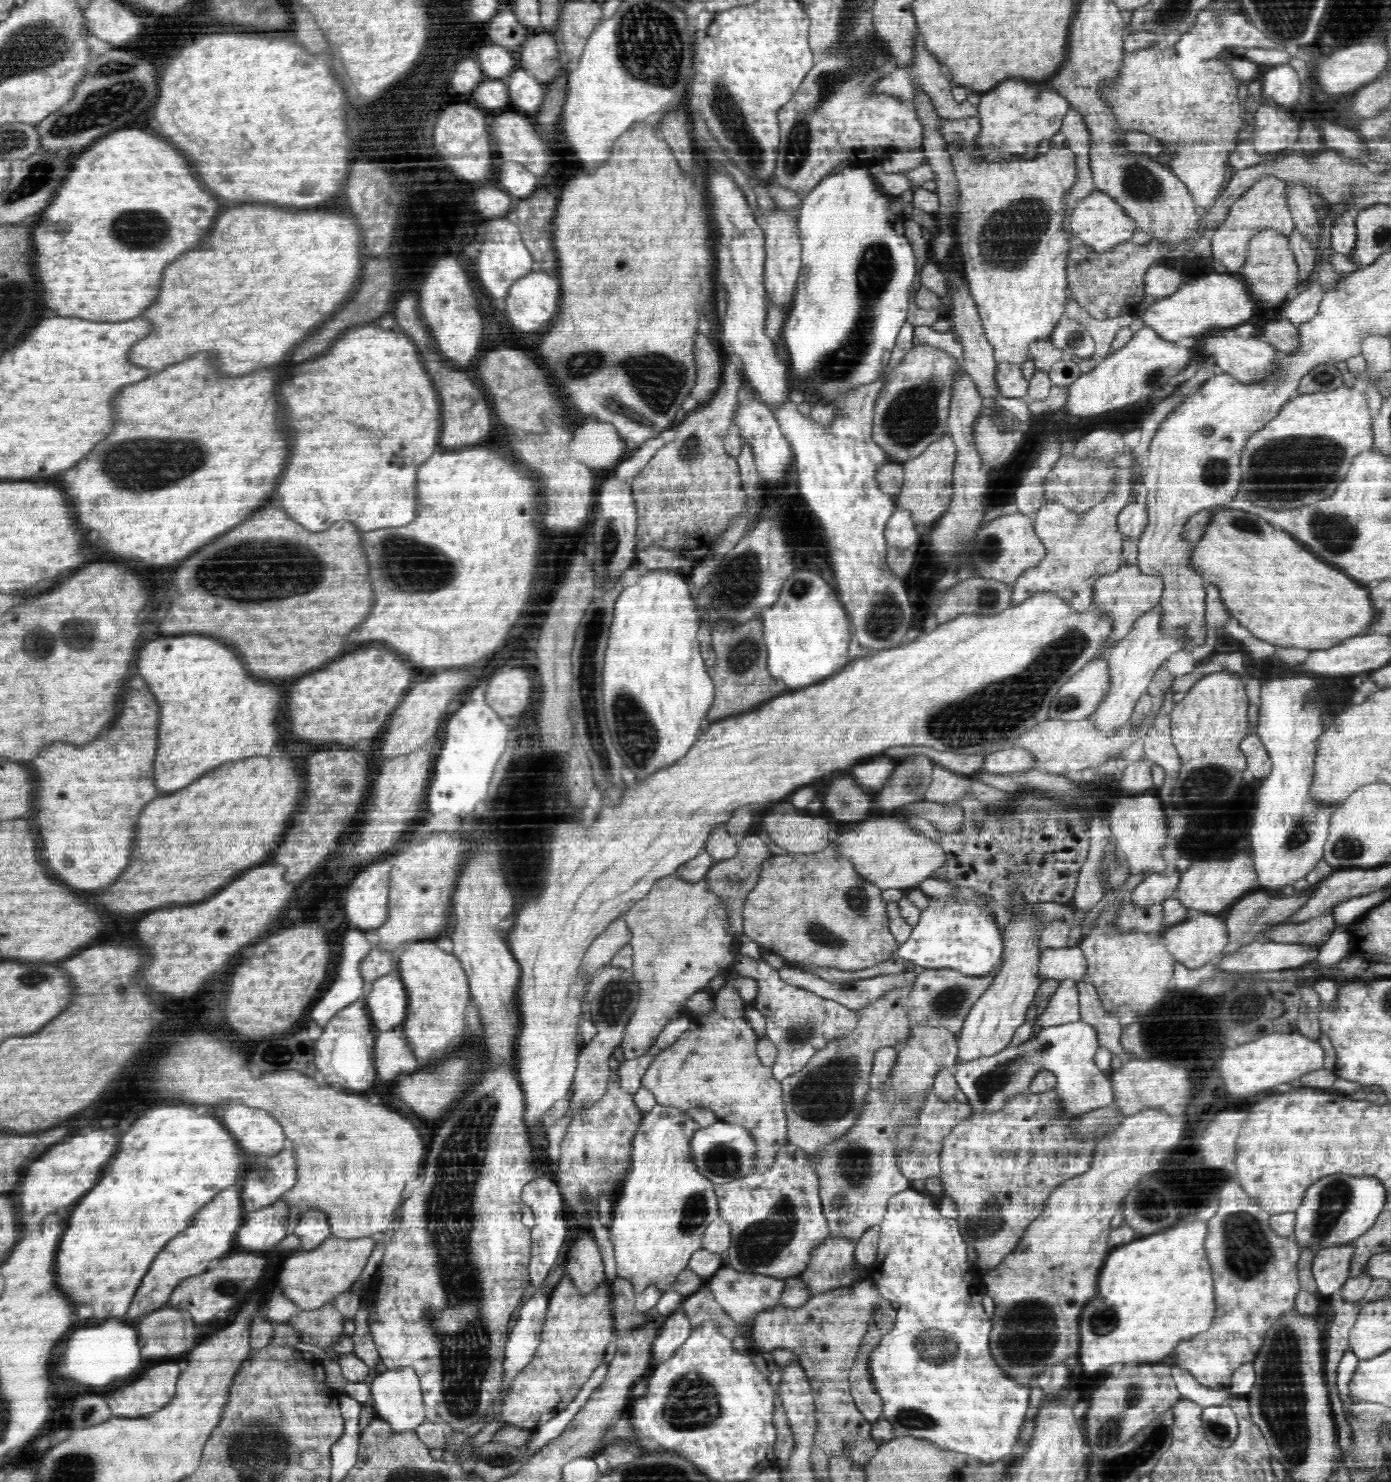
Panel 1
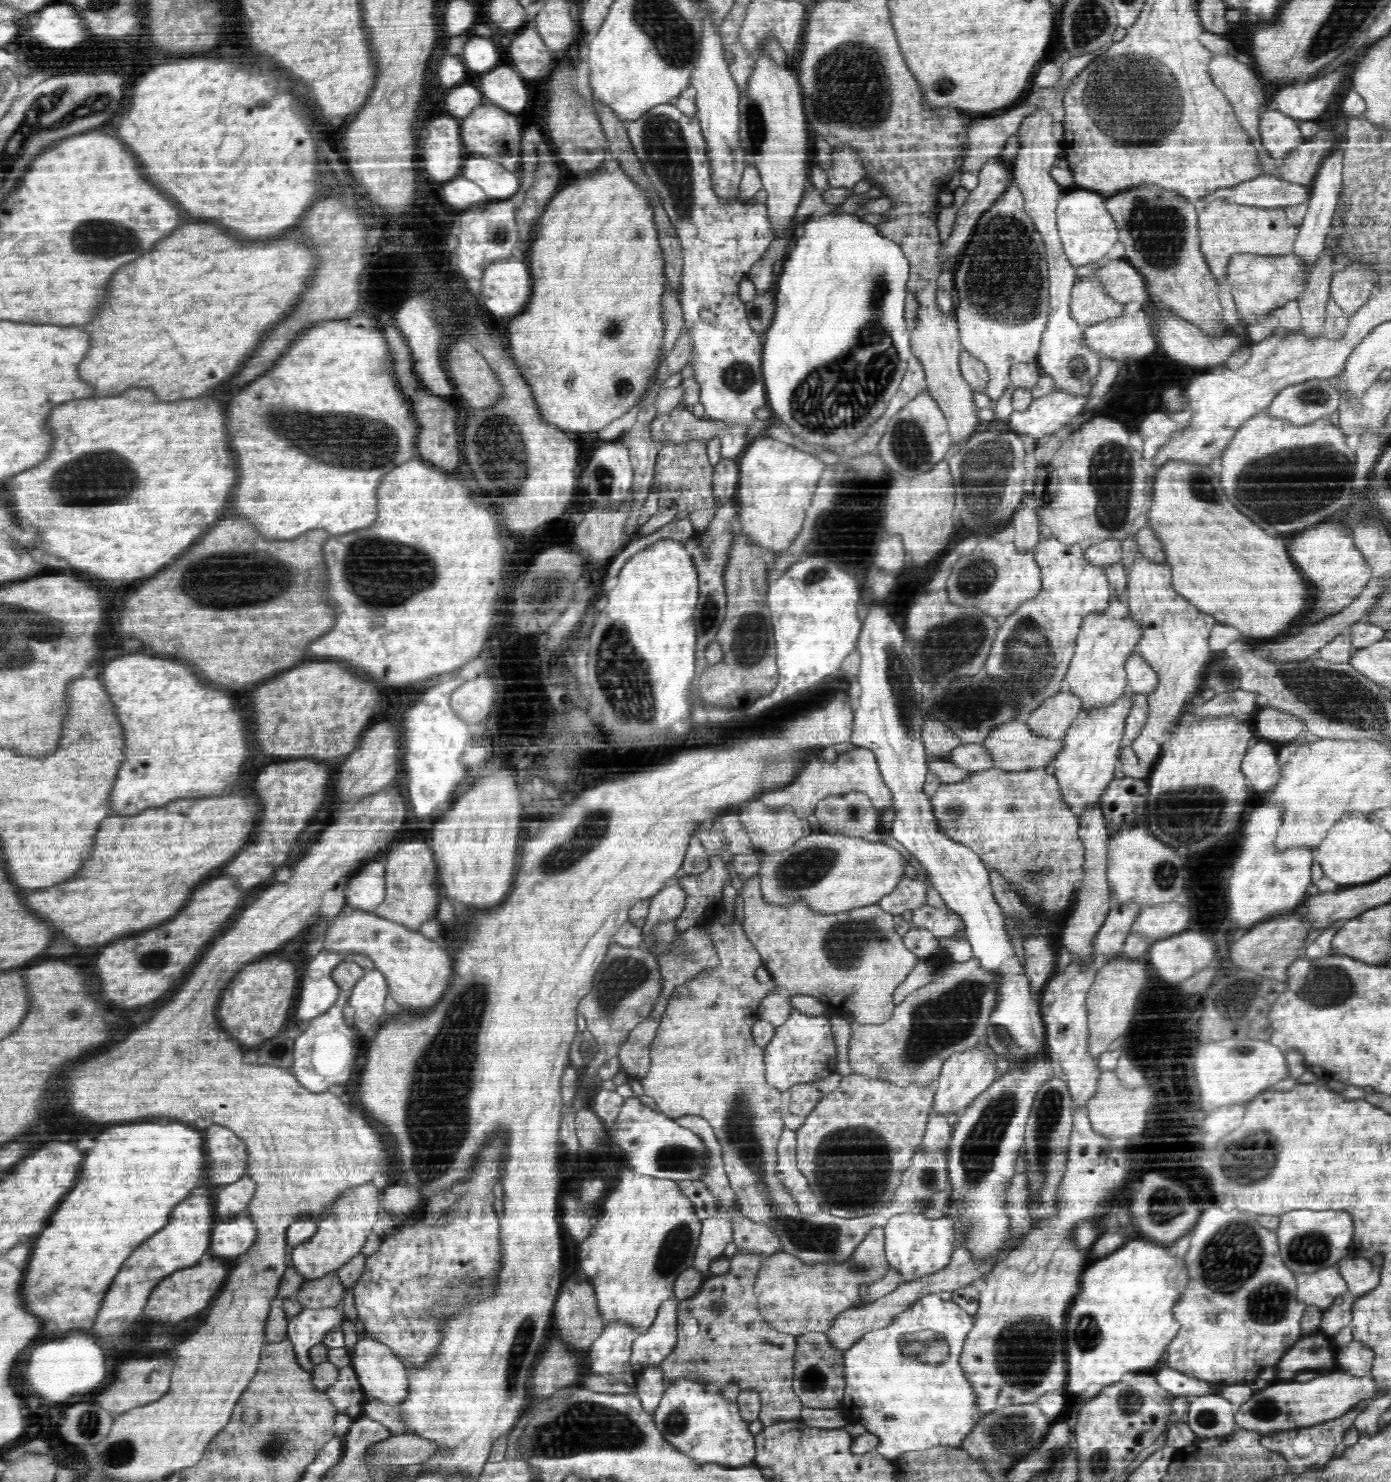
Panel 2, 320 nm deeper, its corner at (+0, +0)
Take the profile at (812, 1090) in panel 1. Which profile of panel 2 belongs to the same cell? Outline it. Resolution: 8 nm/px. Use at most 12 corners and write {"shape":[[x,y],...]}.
{"shape":[[842,1074],[783,1090],[779,1111],[796,1132],[816,1105],[836,1090]]}

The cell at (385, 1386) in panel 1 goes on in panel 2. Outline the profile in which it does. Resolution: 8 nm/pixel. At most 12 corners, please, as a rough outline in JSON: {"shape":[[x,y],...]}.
{"shape":[[364,1335],[352,1368],[366,1399],[400,1406],[408,1370]]}

